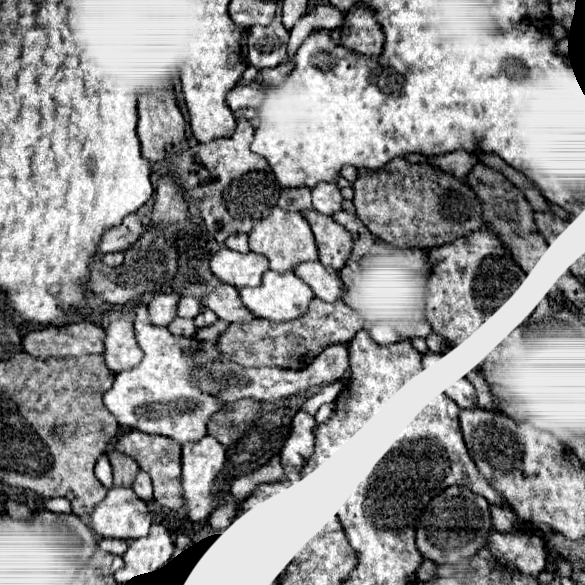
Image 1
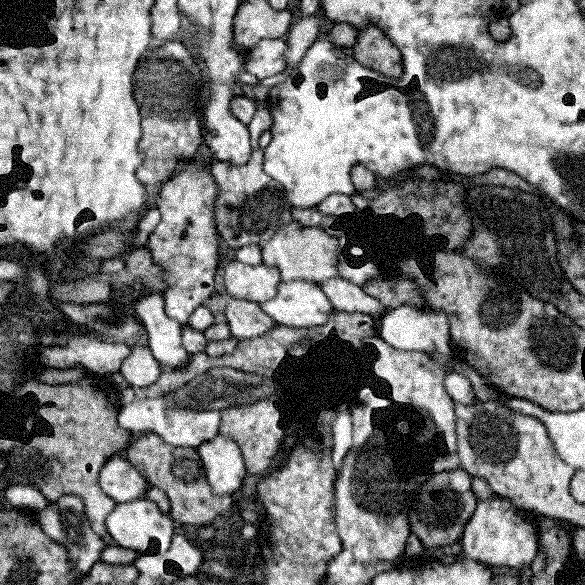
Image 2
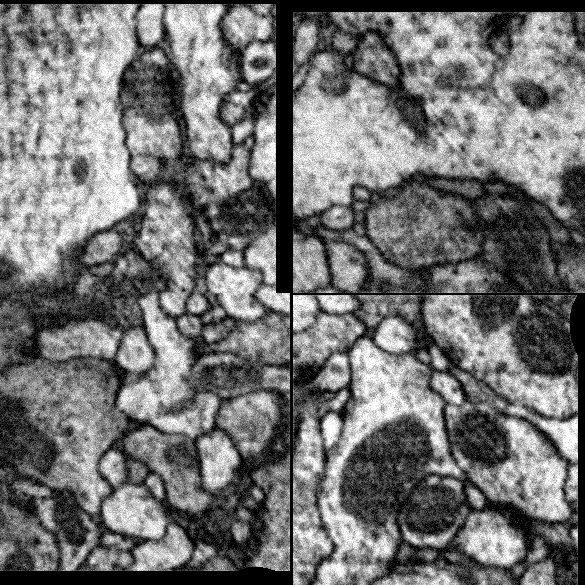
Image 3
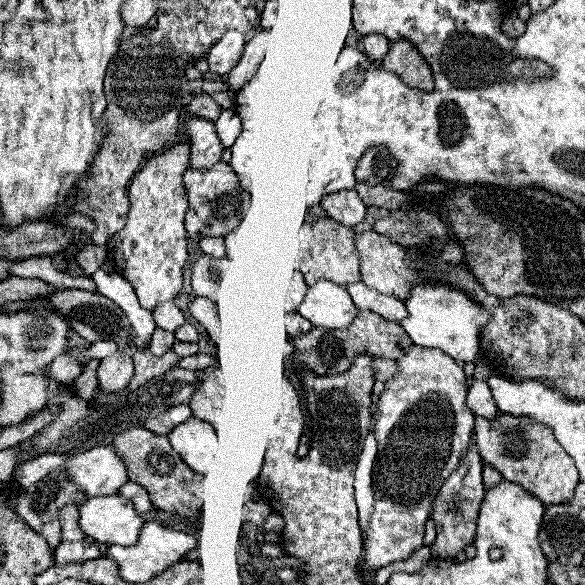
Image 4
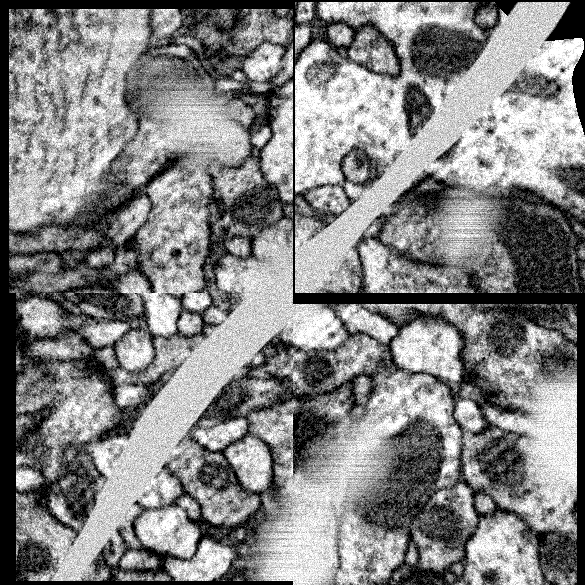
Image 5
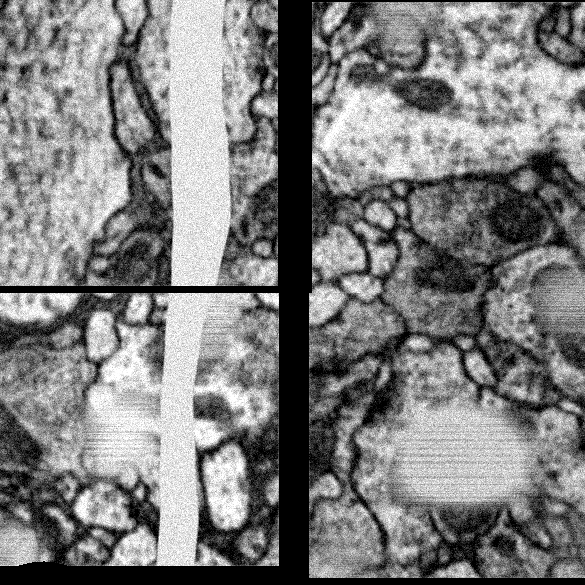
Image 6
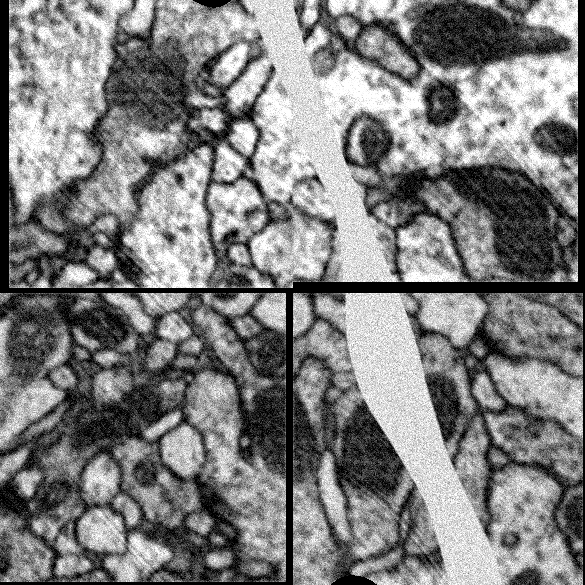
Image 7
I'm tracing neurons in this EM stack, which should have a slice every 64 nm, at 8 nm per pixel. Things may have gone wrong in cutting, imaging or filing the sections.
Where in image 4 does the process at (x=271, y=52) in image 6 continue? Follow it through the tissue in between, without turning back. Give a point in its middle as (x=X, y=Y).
(x=223, y=58)

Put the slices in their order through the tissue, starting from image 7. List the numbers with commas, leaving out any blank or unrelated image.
7, 4, 5, 2, 3, 1, 6

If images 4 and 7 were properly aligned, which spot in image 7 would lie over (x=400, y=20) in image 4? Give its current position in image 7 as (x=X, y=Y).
(x=374, y=0)

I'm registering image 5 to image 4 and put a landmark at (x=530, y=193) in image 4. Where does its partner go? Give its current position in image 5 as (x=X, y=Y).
(x=520, y=205)

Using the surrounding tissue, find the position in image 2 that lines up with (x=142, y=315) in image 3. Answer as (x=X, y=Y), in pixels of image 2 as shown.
(x=145, y=329)

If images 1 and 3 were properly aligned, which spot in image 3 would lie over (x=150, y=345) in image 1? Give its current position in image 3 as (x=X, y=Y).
(x=159, y=343)

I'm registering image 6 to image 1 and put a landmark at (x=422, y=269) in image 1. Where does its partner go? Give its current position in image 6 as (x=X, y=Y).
(x=477, y=281)

